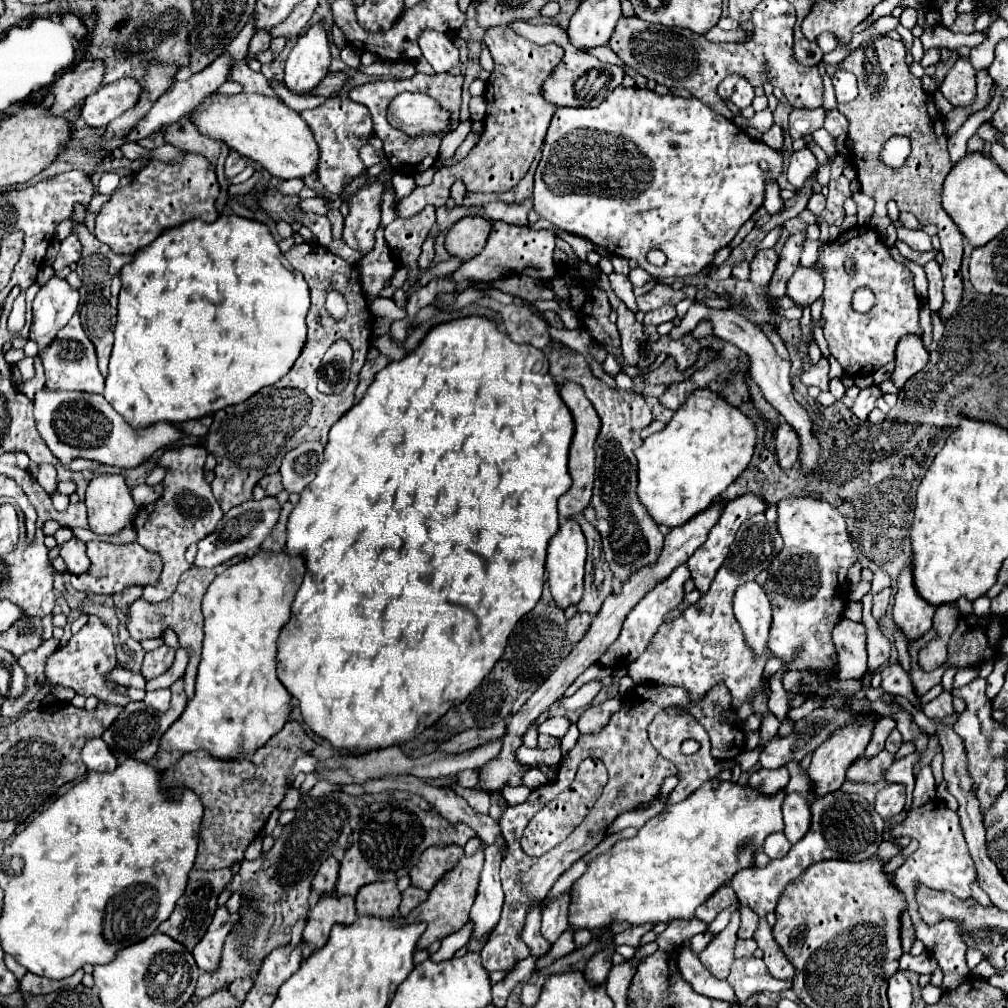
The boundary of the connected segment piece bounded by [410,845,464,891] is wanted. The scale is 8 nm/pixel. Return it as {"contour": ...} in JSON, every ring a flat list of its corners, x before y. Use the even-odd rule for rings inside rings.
{"contour":[[460,845,426,849,426,853,422,853,418,865,410,871,412,885,430,891,442,879,442,875,458,863,458,859,462,855,464,855,464,847,460,847]]}

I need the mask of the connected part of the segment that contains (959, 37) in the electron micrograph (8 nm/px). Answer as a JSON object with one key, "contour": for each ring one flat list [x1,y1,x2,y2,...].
{"contour":[[935,25,925,29,920,40,925,50,930,48,957,49,961,46,973,48,988,38,987,32,975,32,971,34,953,33,942,25]]}

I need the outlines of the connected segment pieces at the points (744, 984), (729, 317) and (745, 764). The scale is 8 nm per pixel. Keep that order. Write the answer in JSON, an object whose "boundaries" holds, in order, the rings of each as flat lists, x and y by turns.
{"boundaries":[[[744,957,744,959,736,959,732,963,732,971,728,975,728,983,734,987,734,993,740,1001,740,1005,756,993,762,991,782,992,792,988,792,979,774,979,768,969,766,963,758,957]],[[694,301,688,309,688,313,682,317,682,323,680,327,674,327,676,331,676,337,684,335,684,333,690,333,700,321,710,321,712,323,712,329,714,329,714,335,720,337,720,339,726,339,734,345,738,345,750,359,752,359,752,365,750,365,750,375,752,379,756,381,756,385,760,387,764,399,774,407,778,409,778,413,788,421,788,425,798,433,798,439,800,439,800,465,802,465,802,471,804,475,812,475,814,469,818,467,818,457,820,457,820,441,818,437,814,435,814,427,812,427,812,421,808,417,808,411,794,399,792,395,792,381,790,381,790,361,782,361,772,343,766,339,766,335,760,331,760,327,756,323,752,323,750,319,746,319,740,311,736,309,712,309,708,305,704,305,702,301]],[[759,747,754,750,745,750,735,758,736,763,740,765,742,772,748,772,755,764,759,762,759,754,761,749]]]}

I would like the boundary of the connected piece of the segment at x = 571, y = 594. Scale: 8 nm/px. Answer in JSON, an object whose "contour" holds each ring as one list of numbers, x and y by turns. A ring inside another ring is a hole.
{"contour":[[566,519,558,533,550,539,548,543,548,557,546,557,546,575,548,575,548,585,552,591,554,601,558,607,566,609,568,605,576,605,582,597,584,591,584,561,586,561,586,539,582,537,582,529,576,519]]}

